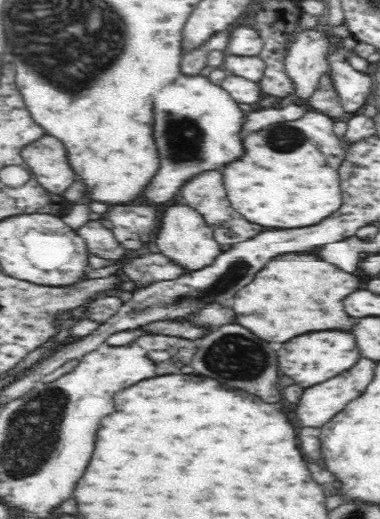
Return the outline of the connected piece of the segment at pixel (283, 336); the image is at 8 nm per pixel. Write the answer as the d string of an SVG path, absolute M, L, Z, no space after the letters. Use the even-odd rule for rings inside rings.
M316 251L281 254L257 271L253 281L241 288L230 302L235 323L269 343L285 343L309 331L351 331L355 319L343 309L343 297L361 289L355 275L327 263Z

